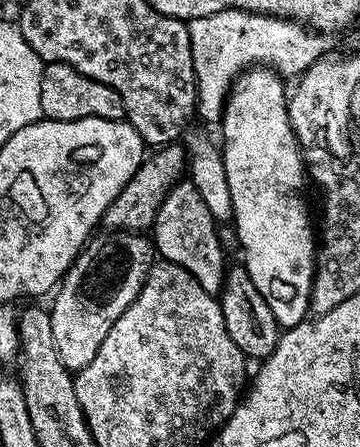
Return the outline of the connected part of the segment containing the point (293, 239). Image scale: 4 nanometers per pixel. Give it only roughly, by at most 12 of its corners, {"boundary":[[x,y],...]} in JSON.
{"boundary":[[255,66],[224,105],[242,265],[281,328],[309,318],[318,235],[289,92]]}

